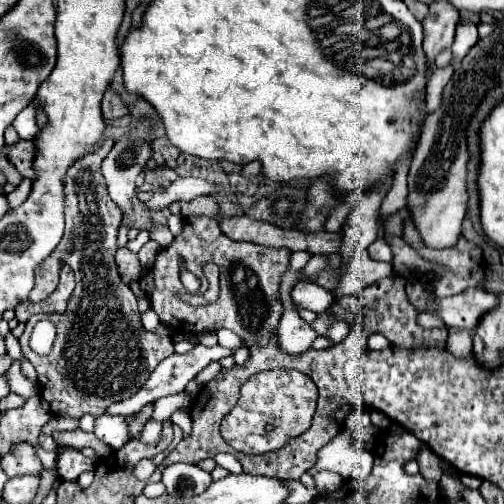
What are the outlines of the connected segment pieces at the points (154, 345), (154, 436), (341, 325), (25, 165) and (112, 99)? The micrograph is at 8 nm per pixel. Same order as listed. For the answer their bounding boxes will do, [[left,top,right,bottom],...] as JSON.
[[18,138,174,418],[140,420,162,444],[324,322,348,344],[6,140,36,180],[102,88,128,120]]

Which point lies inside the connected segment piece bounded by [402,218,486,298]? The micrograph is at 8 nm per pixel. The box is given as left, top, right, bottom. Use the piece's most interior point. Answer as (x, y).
(465, 267)

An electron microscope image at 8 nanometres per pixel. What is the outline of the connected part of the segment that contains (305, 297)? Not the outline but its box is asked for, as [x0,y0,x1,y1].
[292,280,334,314]

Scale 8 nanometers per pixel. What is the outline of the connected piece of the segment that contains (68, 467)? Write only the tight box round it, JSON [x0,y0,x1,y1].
[58,448,96,482]

